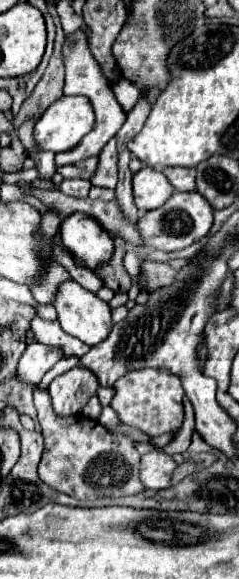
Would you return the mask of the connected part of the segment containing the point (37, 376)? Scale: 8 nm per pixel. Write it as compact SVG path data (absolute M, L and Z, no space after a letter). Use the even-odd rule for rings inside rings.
M34 341L32 345L26 347L24 355L20 357L18 367L16 367L16 377L24 383L38 385L40 379L44 377L44 373L48 369L52 369L60 359L62 359L60 349L54 349L54 347Z

